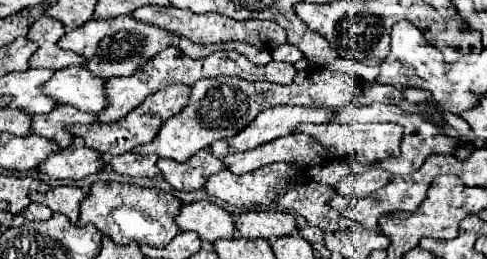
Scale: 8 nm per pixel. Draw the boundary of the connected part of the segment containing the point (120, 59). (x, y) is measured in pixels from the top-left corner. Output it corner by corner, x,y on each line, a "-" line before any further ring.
117,16
113,20
89,20
83,26
63,34
57,42
59,48
63,50
71,50
79,56
85,58
85,68
89,72
93,72
95,76
101,78
111,78
111,76
131,76
139,66
145,64
145,60
153,58
159,50
167,48
167,46
177,46
181,48
189,58
199,60
199,58
207,58
209,54
221,52
221,50
235,50
239,54
243,54
245,58
249,58
253,64
257,66
265,66
272,60
270,52
267,50
259,50
251,44
245,42
225,42
225,44
209,44
209,46
201,46
201,44
191,44
191,40
185,40
181,36
175,34
167,34
165,30
145,24
145,22
137,22
131,16

